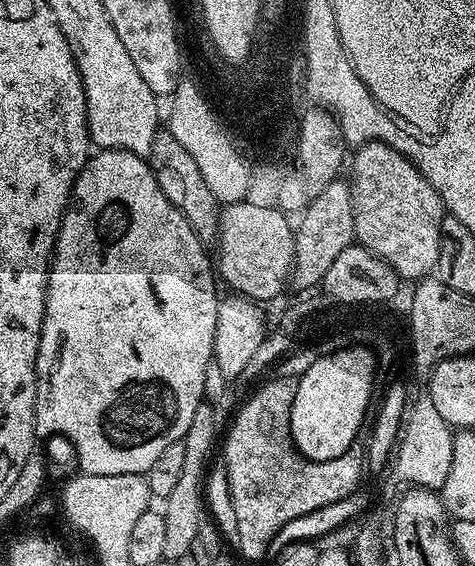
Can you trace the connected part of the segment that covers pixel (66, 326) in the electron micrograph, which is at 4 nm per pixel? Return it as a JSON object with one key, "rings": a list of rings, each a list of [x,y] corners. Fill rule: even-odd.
{"rings":[[[100,149],[95,153],[92,153],[88,157],[87,163],[81,168],[79,175],[75,177],[75,186],[71,189],[71,201],[68,202],[67,210],[63,213],[63,219],[59,225],[59,235],[55,237],[55,249],[49,263],[47,303],[45,304],[45,312],[43,313],[43,331],[41,332],[39,351],[37,352],[37,360],[35,361],[35,433],[39,436],[64,434],[75,445],[76,452],[79,454],[78,469],[82,473],[92,474],[93,476],[125,476],[126,474],[143,476],[146,475],[149,468],[153,468],[153,464],[157,461],[157,456],[161,456],[161,452],[165,452],[165,448],[169,448],[169,444],[183,441],[183,437],[187,435],[189,428],[193,424],[193,412],[197,412],[200,402],[204,401],[206,365],[213,360],[215,353],[213,340],[217,332],[217,308],[219,307],[220,300],[220,295],[218,293],[215,294],[217,274],[213,269],[212,259],[210,262],[207,259],[206,252],[203,251],[206,250],[204,243],[200,242],[199,237],[193,232],[189,220],[185,220],[185,216],[181,216],[181,212],[167,199],[165,192],[161,192],[161,188],[157,184],[155,174],[152,172],[150,165],[140,155],[128,150]]]}

